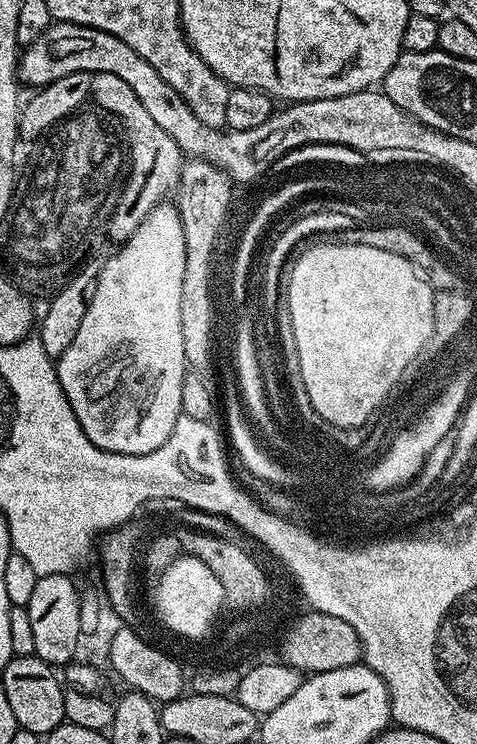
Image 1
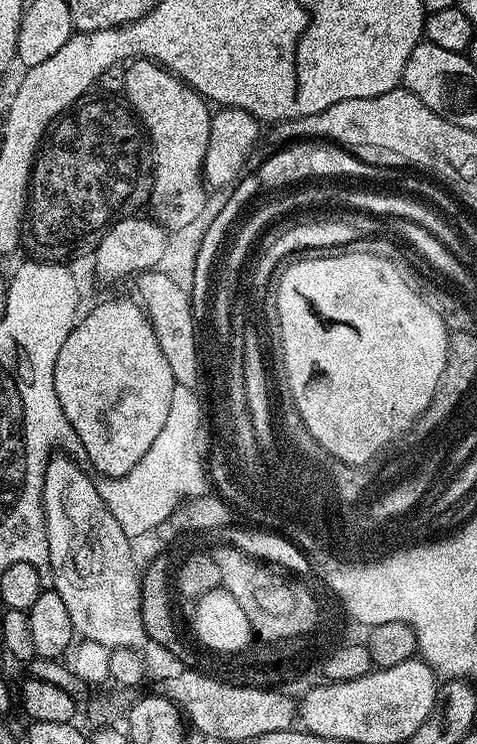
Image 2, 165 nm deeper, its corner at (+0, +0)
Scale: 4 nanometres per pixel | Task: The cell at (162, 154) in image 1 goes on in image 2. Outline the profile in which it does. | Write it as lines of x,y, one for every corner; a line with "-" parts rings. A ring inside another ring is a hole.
137,58
125,67
122,96
139,116
144,130
155,137
156,161
159,161
158,183
155,184
158,222
165,230
184,230
180,228
190,227
204,212
204,159
210,142
213,109
200,93
155,60

